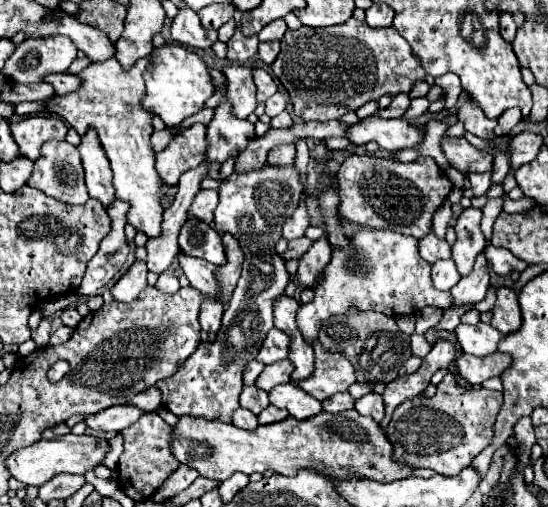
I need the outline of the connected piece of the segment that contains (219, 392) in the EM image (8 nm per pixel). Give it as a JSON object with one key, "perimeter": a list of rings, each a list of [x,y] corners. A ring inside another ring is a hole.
{"perimeter":[[[266,164],[262,168],[248,170],[248,172],[232,172],[218,186],[220,202],[214,210],[214,226],[216,226],[216,230],[230,232],[238,238],[238,242],[244,250],[244,268],[242,268],[242,276],[238,280],[238,286],[232,292],[230,302],[226,304],[226,310],[222,316],[222,326],[220,326],[220,332],[216,334],[216,340],[214,342],[202,342],[196,348],[196,352],[184,362],[184,366],[180,366],[180,370],[174,376],[156,382],[156,388],[160,390],[160,394],[164,398],[164,408],[168,408],[172,414],[176,414],[176,416],[200,416],[200,418],[208,418],[208,420],[220,420],[220,422],[232,420],[232,412],[240,406],[238,398],[240,398],[240,392],[244,386],[242,384],[242,370],[246,368],[246,364],[250,360],[256,358],[268,330],[274,326],[272,324],[274,300],[278,294],[284,294],[286,284],[290,282],[284,260],[274,250],[274,246],[276,246],[278,238],[282,236],[284,220],[292,214],[292,210],[300,202],[302,190],[304,190],[304,186],[300,182],[300,172],[296,170],[294,164],[292,166],[268,166]]]}

